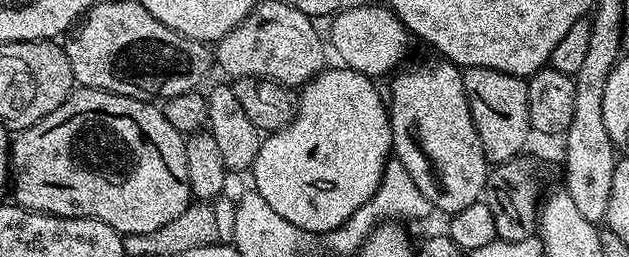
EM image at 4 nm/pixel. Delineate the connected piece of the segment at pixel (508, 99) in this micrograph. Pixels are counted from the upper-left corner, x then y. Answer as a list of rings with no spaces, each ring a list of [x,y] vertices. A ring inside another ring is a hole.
[[[466,67],[462,70],[463,89],[475,121],[477,136],[490,164],[507,163],[518,158],[531,136],[527,113],[528,82],[522,76],[503,73],[499,69]]]

